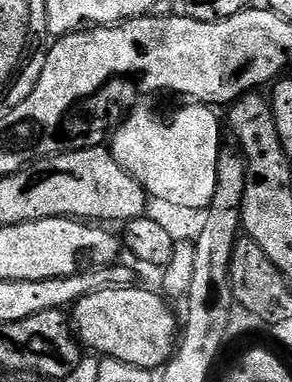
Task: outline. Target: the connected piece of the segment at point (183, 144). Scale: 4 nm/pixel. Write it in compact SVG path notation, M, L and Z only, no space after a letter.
M186 102L183 108L175 110L171 116L139 113L130 120L126 128L120 128L118 139L108 145L116 162L146 191L147 197L163 200L170 208L187 208L190 212L201 213L210 207L212 194L216 194L216 162L224 151L222 128L213 107L197 102Z

